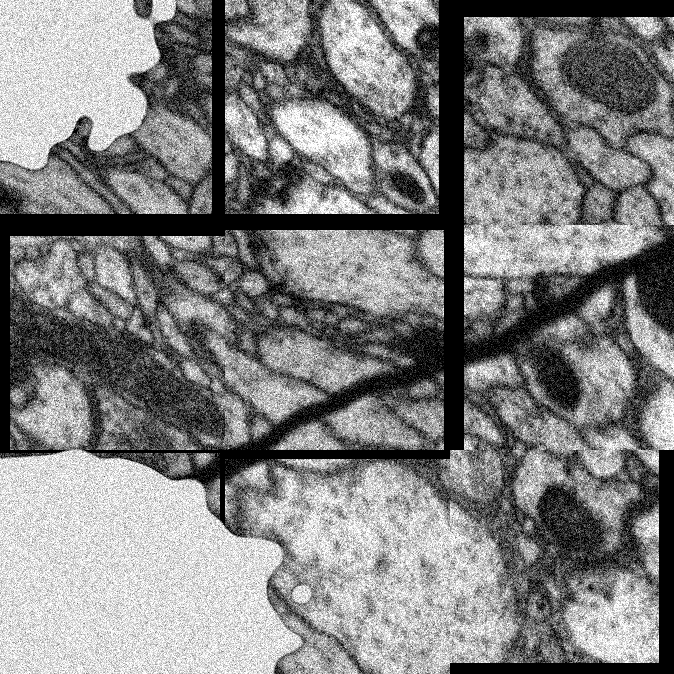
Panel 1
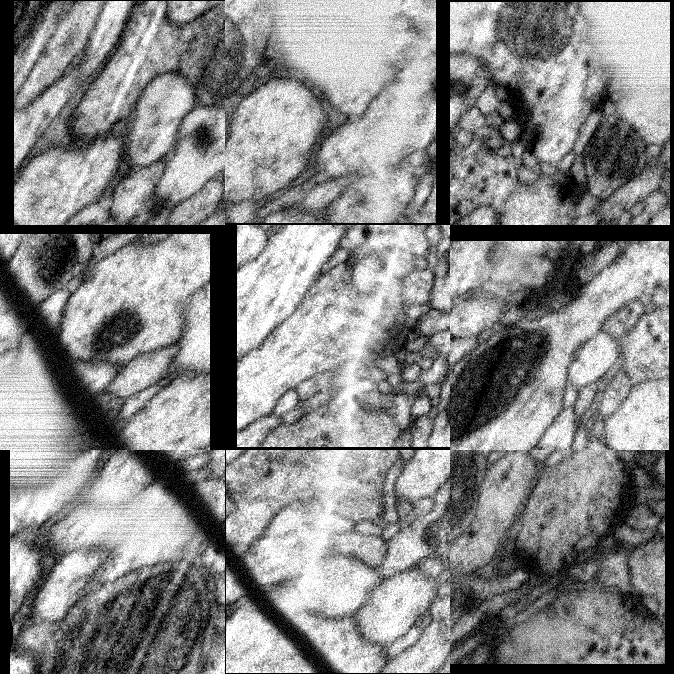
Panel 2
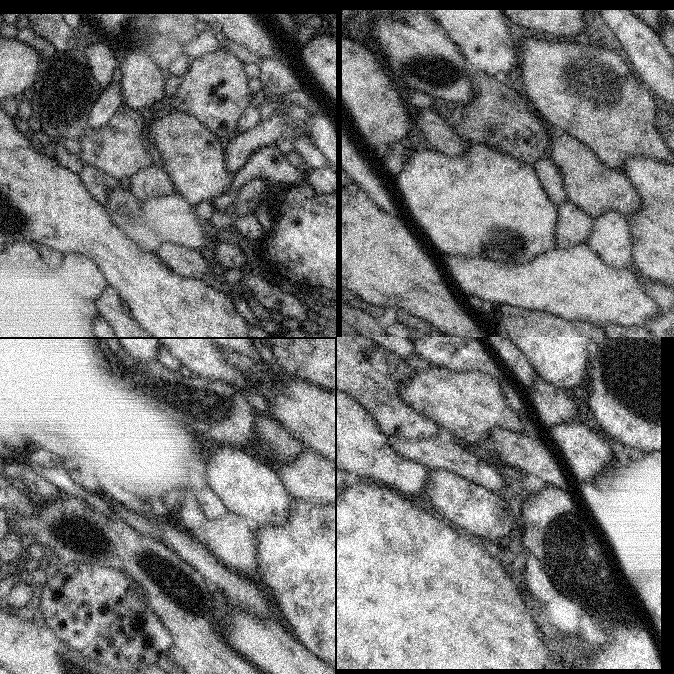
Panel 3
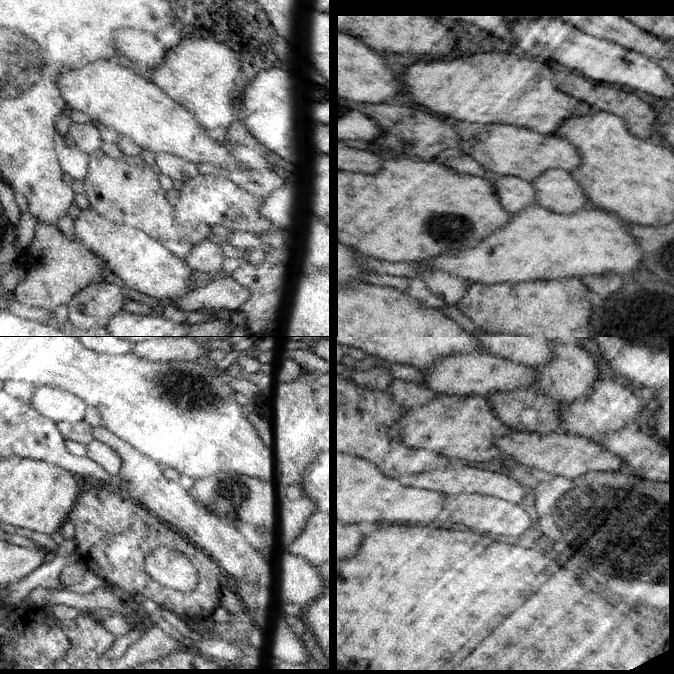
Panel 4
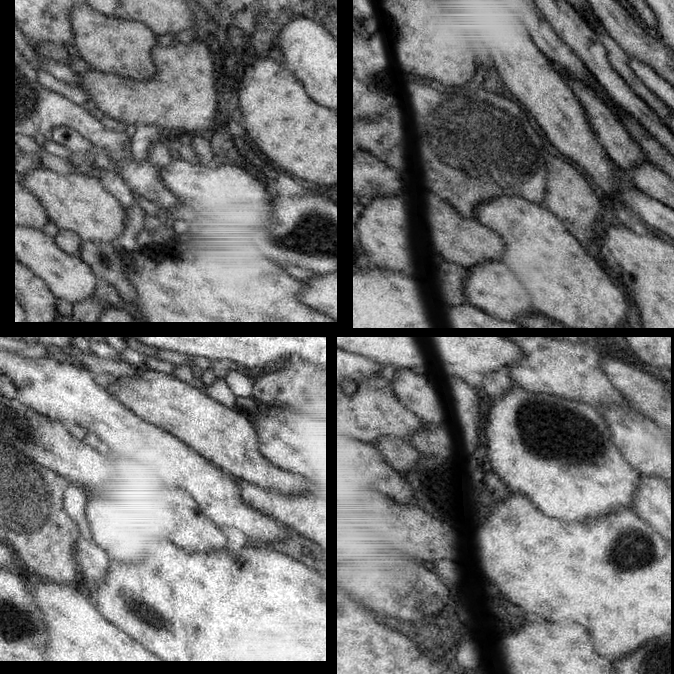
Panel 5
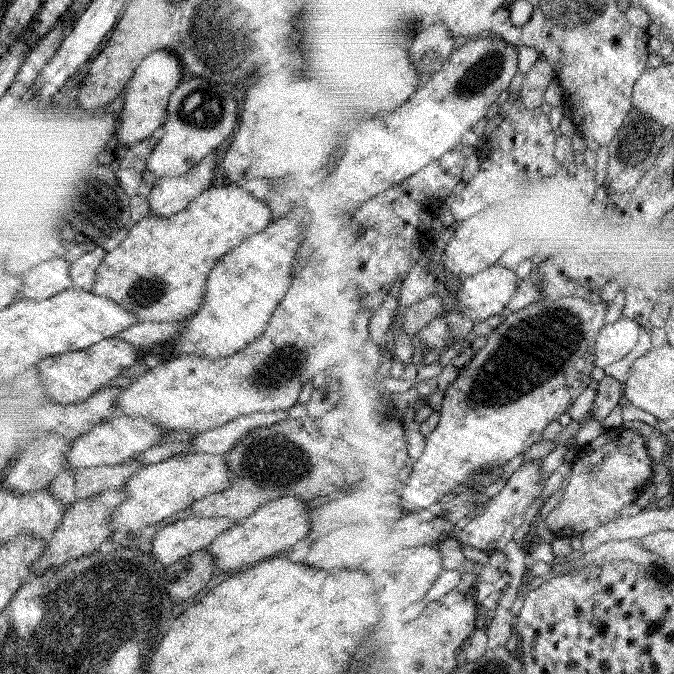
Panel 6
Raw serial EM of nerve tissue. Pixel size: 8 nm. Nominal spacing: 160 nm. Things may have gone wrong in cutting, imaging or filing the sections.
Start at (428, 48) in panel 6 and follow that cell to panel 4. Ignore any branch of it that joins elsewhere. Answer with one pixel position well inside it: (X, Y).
(142, 48)

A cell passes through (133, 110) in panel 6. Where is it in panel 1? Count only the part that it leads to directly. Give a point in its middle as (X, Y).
(491, 24)

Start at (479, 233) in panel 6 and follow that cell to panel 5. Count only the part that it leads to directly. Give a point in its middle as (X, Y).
(75, 202)

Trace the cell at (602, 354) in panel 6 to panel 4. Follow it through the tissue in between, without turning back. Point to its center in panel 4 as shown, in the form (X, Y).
(64, 407)

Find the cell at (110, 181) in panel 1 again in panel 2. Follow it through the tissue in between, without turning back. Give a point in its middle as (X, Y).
(470, 316)

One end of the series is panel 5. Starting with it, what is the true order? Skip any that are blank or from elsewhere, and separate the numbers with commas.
5, 1, 3, 4, 2, 6

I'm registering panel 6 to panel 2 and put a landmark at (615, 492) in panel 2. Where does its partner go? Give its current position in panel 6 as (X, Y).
(649, 473)

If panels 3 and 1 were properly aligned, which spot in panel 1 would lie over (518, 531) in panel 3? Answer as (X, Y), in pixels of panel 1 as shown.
(519, 501)

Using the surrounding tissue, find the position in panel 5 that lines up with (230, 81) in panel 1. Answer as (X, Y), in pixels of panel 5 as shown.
(155, 155)

